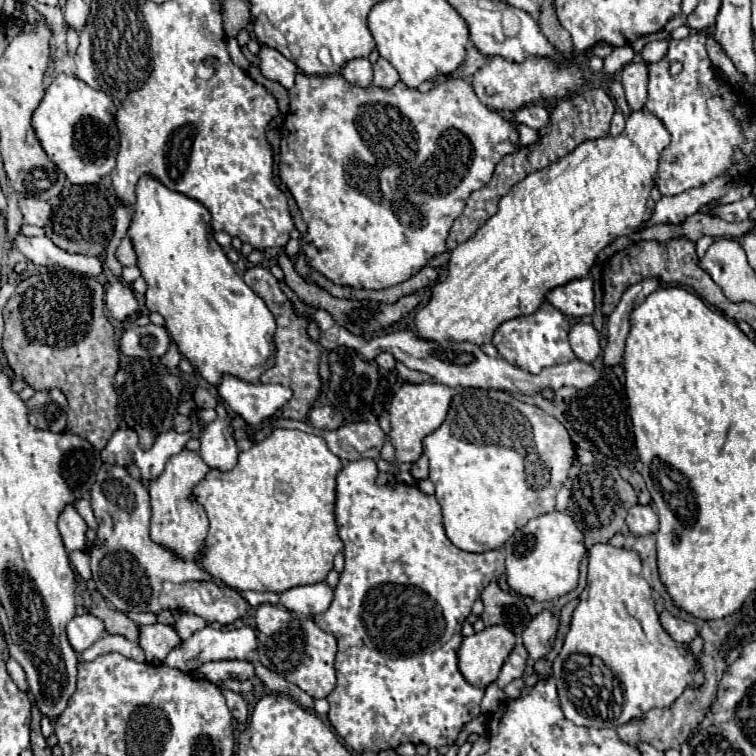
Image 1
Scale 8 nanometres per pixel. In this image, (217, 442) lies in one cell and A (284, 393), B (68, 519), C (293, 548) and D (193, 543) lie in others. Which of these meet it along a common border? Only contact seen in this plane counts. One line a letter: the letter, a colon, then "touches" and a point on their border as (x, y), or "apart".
A: touches (225, 406)
B: apart
C: touches (229, 469)
D: touches (203, 460)

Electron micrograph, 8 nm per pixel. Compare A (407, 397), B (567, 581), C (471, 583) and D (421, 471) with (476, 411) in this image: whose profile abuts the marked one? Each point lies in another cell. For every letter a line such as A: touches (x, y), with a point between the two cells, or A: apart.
A: touches (439, 425)
B: touches (526, 523)
C: touches (450, 539)
D: touches (428, 464)

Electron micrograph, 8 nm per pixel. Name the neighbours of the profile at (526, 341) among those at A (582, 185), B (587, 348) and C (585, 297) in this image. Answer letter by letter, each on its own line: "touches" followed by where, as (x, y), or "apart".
A: touches (515, 317)
B: touches (569, 341)
C: touches (558, 310)

